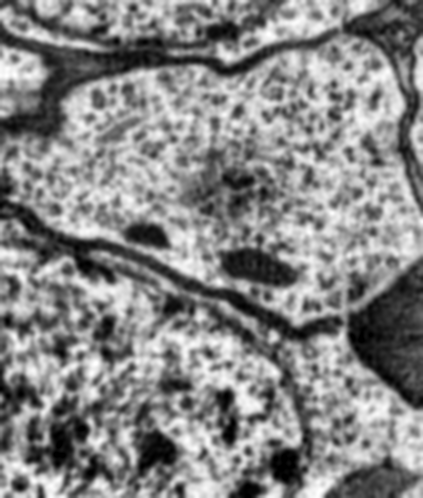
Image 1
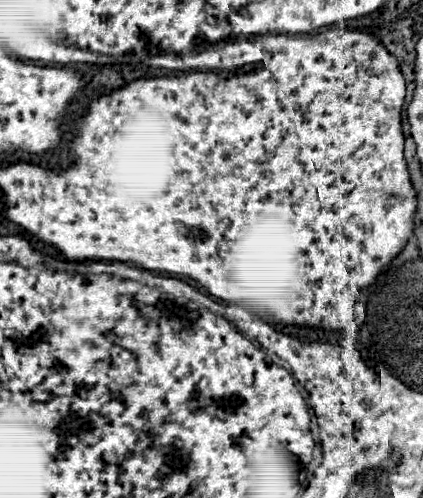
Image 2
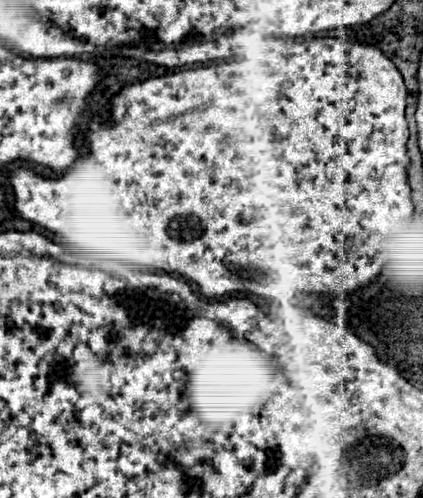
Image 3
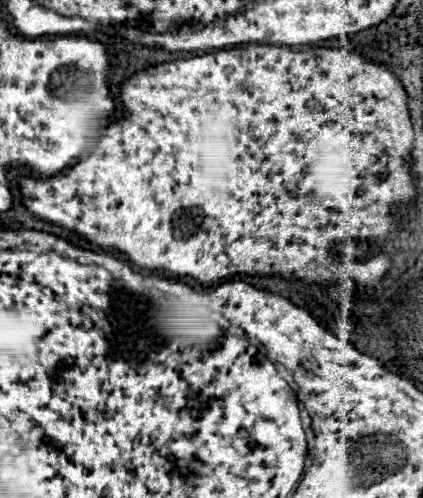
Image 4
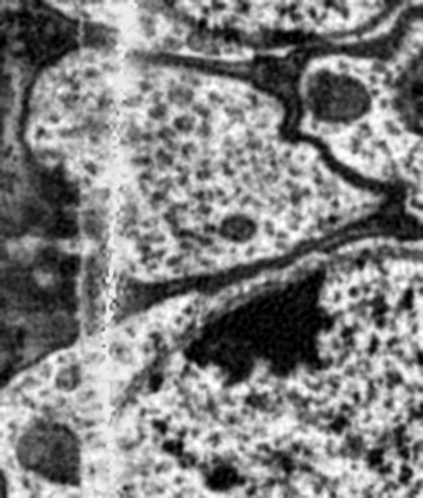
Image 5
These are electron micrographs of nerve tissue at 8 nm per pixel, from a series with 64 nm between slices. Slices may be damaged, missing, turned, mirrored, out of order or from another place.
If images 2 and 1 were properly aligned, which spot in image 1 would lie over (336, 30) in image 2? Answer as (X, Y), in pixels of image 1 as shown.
(336, 37)

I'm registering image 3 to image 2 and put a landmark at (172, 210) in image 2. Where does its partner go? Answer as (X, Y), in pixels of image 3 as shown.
(163, 203)

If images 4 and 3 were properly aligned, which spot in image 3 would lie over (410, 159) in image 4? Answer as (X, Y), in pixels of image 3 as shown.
(400, 158)

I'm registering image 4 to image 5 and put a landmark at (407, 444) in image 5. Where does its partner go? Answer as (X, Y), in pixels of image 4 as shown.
(29, 437)

